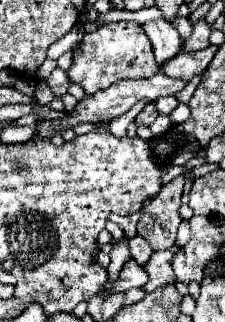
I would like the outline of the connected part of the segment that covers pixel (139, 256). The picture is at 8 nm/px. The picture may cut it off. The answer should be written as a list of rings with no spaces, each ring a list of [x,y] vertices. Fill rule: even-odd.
[[[139,234],[129,240],[129,250],[131,250],[131,258],[133,258],[135,262],[139,262],[141,266],[145,266],[147,258],[149,258],[151,252],[153,252],[151,244],[149,244],[143,236],[139,236]]]

